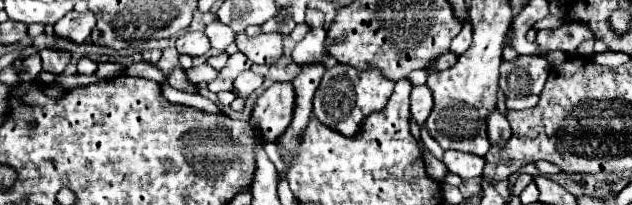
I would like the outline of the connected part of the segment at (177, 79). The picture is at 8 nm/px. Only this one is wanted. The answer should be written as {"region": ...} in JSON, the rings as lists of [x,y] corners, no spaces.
{"region":[[[175,68],[175,70],[169,74],[167,82],[169,82],[169,86],[173,86],[173,88],[177,88],[177,90],[181,90],[181,92],[197,94],[195,84],[193,84],[193,82],[189,82],[189,78],[185,78],[185,72],[183,72],[181,68]]]}

